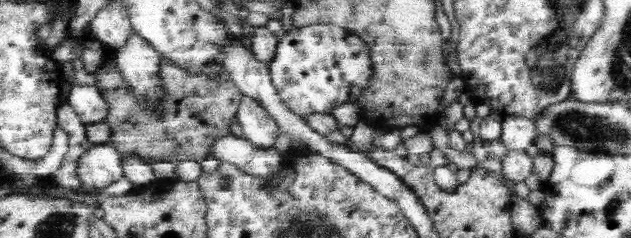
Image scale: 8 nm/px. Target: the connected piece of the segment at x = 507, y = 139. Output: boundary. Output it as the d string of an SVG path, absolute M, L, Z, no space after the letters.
M507 116L501 119L502 136L500 141L508 150L525 151L529 145L533 145L538 136L538 130L535 127L535 121L529 120L524 116Z

